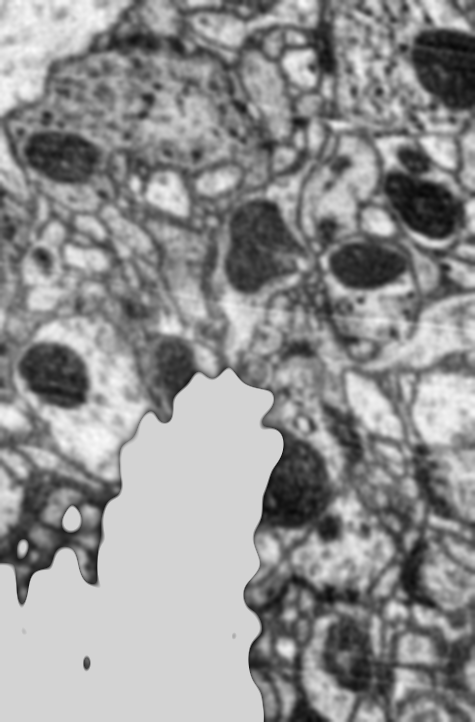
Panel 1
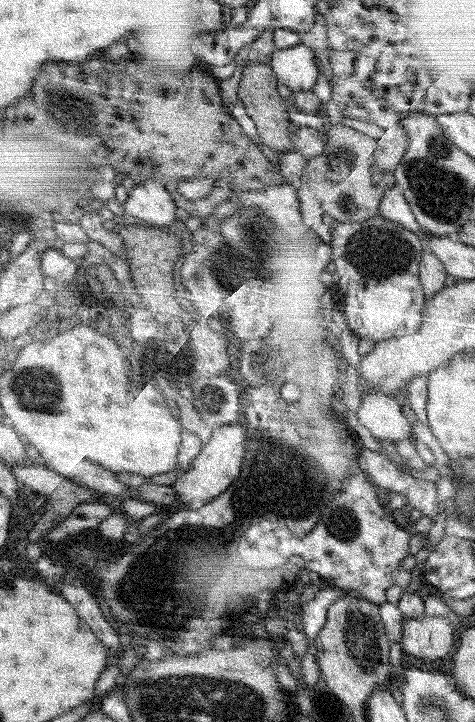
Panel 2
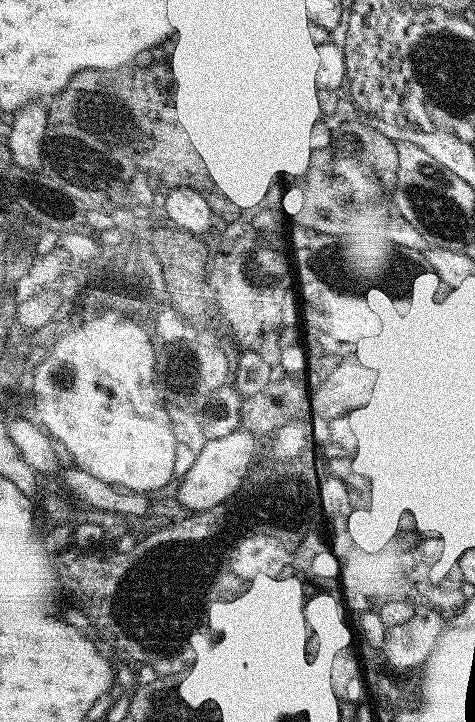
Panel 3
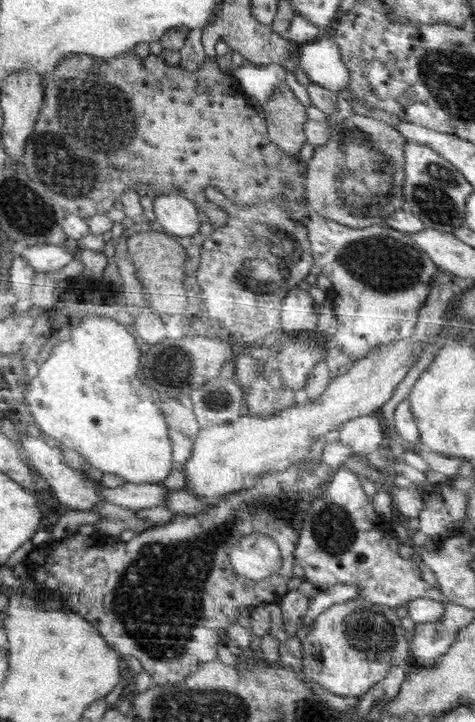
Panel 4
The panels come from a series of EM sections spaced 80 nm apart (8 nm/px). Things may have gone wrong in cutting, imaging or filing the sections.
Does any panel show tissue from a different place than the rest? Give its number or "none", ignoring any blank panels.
none

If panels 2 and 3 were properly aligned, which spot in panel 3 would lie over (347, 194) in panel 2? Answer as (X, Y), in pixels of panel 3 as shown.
(325, 207)

